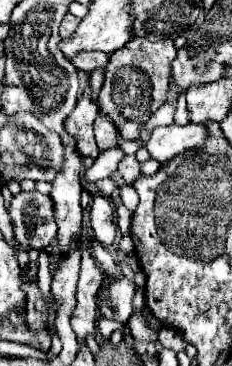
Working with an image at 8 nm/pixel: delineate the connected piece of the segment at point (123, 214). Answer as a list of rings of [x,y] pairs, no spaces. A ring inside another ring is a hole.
[[[116,206],[116,218],[118,218],[118,230],[122,234],[128,234],[130,220],[132,220],[132,212],[126,206]]]

